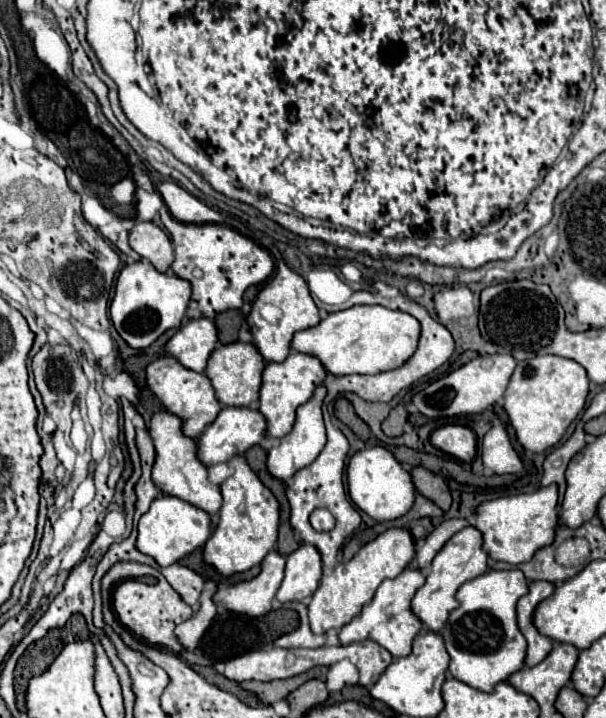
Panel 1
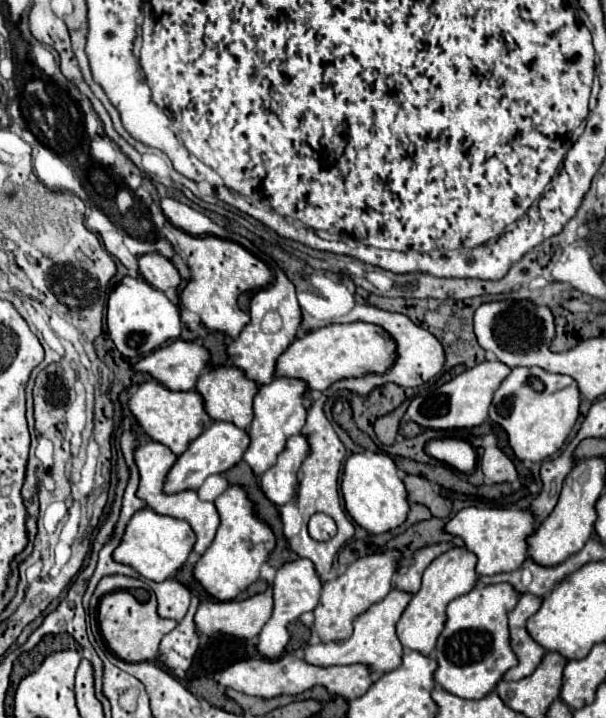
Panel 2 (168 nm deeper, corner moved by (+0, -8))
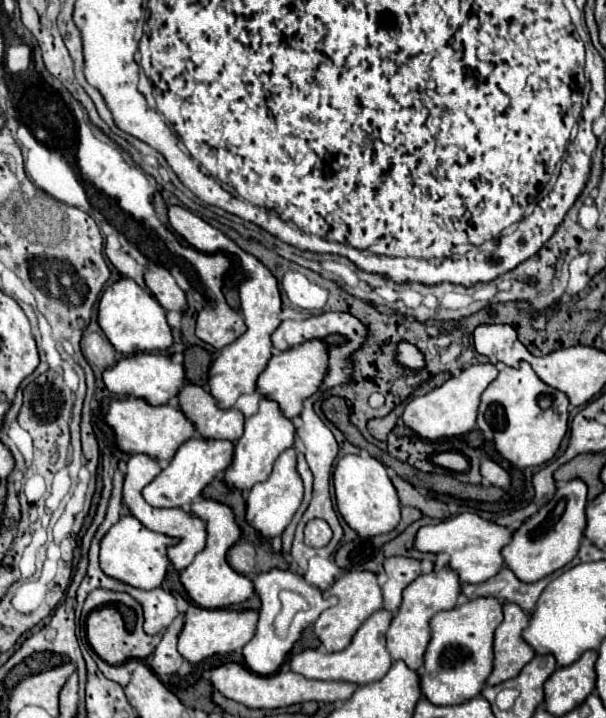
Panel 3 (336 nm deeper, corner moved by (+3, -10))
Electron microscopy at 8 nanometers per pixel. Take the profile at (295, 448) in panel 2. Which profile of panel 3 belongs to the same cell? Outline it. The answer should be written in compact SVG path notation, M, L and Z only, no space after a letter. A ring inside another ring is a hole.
M289 448L277 458L271 476L265 482L255 484L251 488L251 492L247 496L247 522L265 540L273 540L273 538L283 534L283 530L291 522L293 514L301 506L301 500L303 500L303 482L301 482L297 470L295 470L295 450Z

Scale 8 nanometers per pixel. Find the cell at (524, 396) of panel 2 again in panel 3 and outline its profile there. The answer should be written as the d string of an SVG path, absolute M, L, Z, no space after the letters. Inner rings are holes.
M523 362L519 368L501 366L499 376L481 394L477 426L483 432L491 432L497 452L513 466L541 466L555 456L567 432L567 406L567 396L543 384L527 362Z

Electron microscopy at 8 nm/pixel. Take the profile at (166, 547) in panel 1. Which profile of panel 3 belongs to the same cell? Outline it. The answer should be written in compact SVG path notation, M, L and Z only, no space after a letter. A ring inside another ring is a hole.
M123 516L117 524L113 524L109 528L109 532L103 536L101 544L99 544L99 564L101 570L115 580L121 580L133 588L139 590L153 590L157 586L161 586L167 568L169 568L169 560L167 560L167 548L171 544L175 544L175 538L169 538L165 534L157 534L153 530L147 530L137 518L133 516Z

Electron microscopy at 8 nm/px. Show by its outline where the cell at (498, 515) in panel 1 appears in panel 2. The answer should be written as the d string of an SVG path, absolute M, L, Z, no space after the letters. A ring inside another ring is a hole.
M464 508L448 524L446 532L460 536L470 552L478 556L476 572L480 576L492 576L500 572L518 570L528 558L528 536L536 530L536 518L530 510L516 508Z

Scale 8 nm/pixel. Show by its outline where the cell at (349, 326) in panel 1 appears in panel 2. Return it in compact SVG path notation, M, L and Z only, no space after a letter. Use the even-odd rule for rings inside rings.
M330 324L294 340L278 358L276 376L302 378L308 382L310 390L324 392L344 378L360 378L366 374L384 376L390 370L390 364L394 364L394 356L398 356L394 338L384 328L378 328L378 324Z

